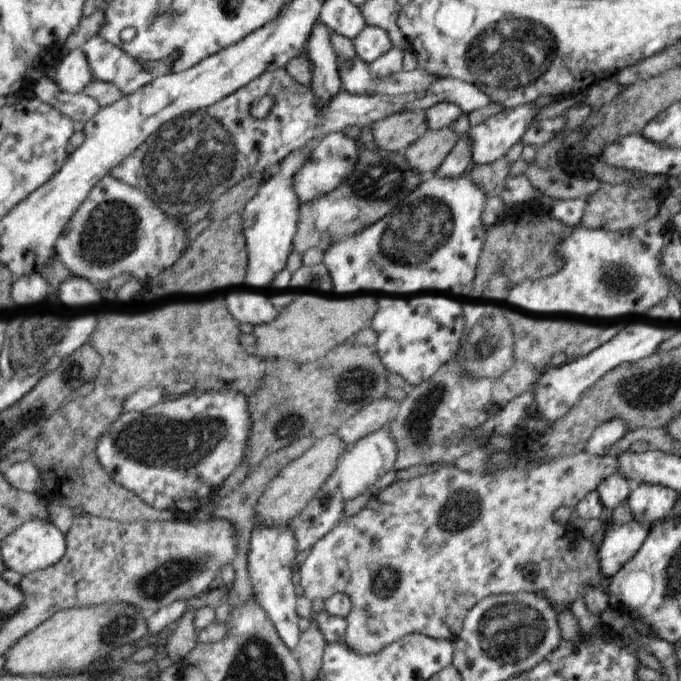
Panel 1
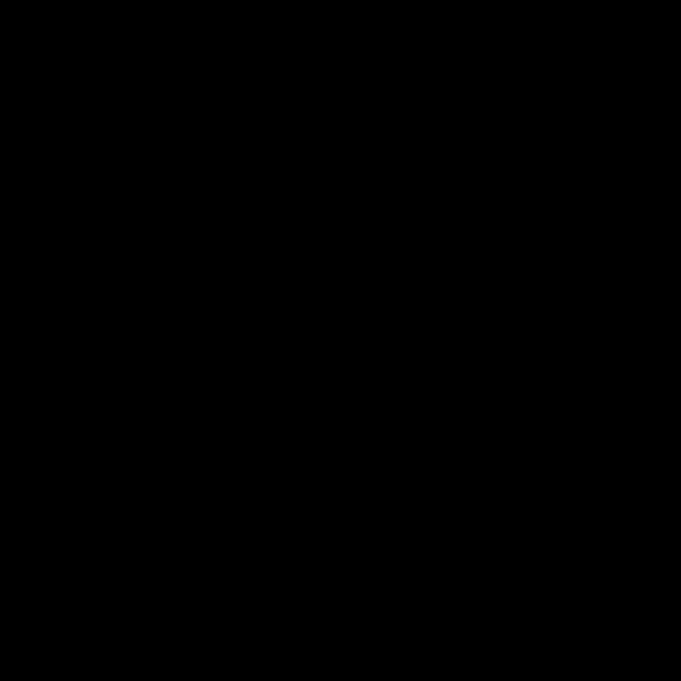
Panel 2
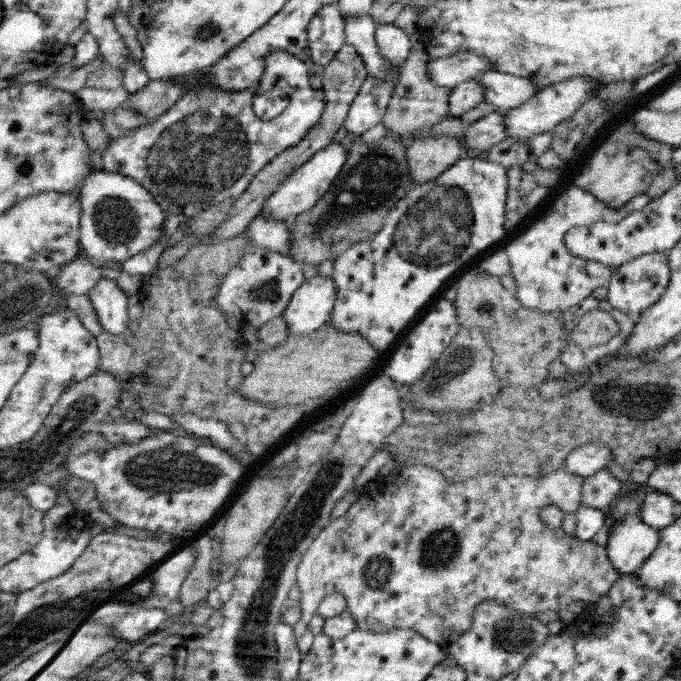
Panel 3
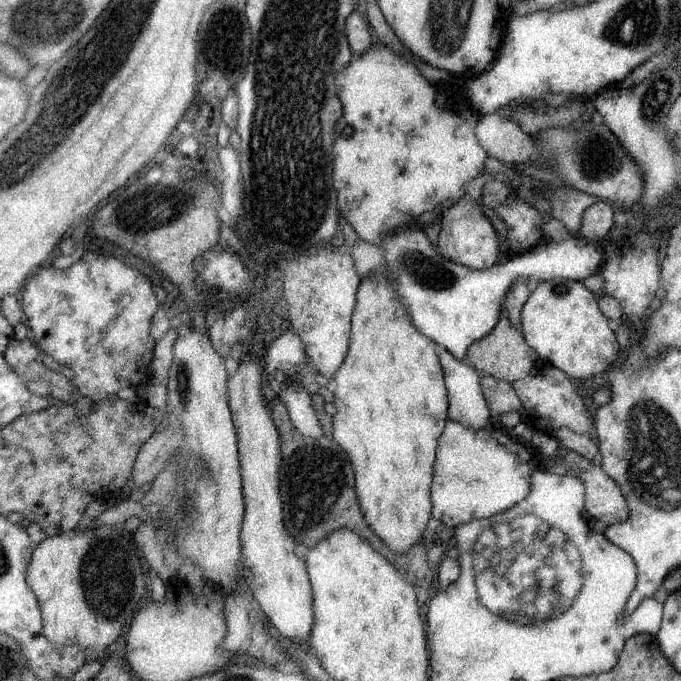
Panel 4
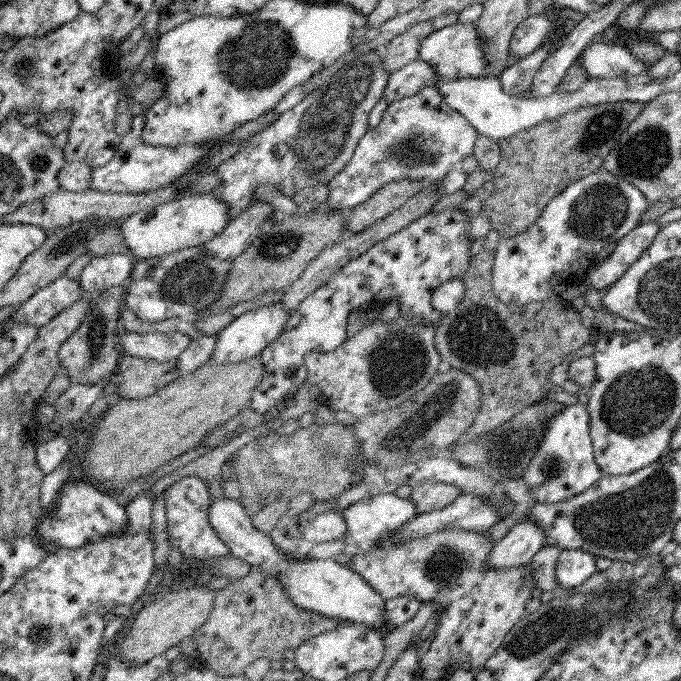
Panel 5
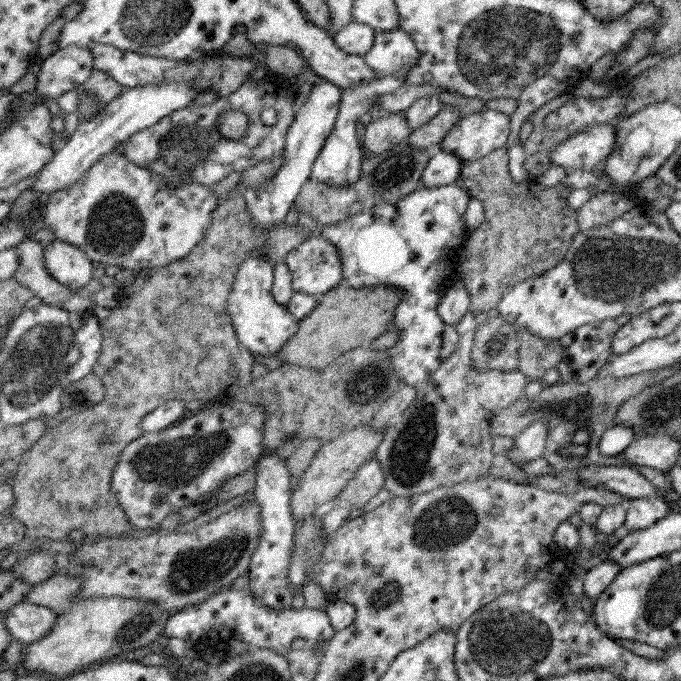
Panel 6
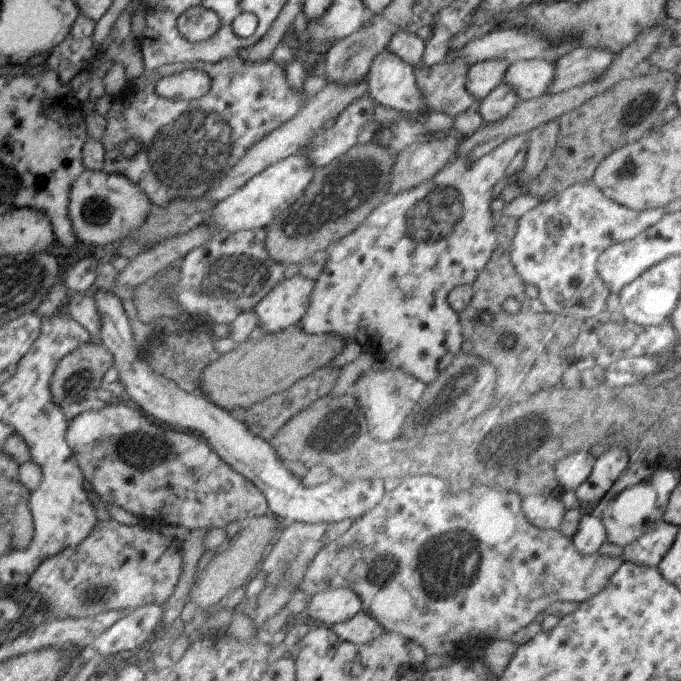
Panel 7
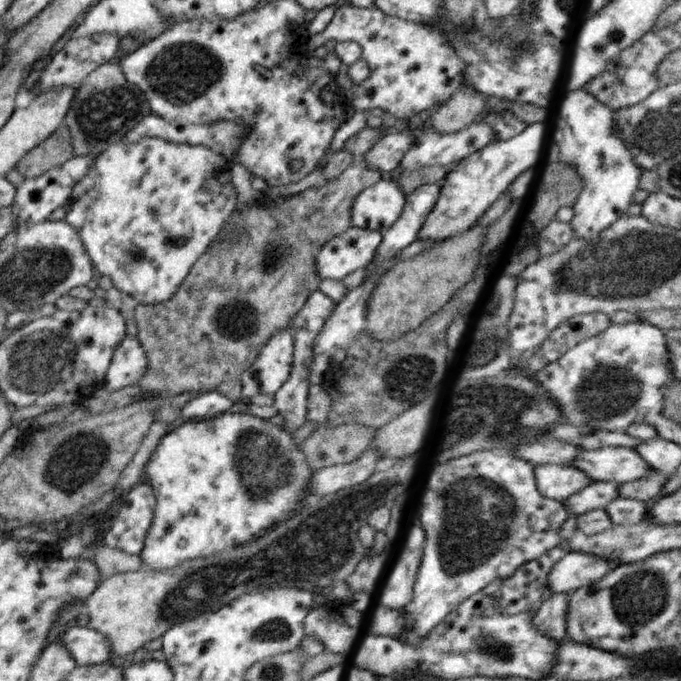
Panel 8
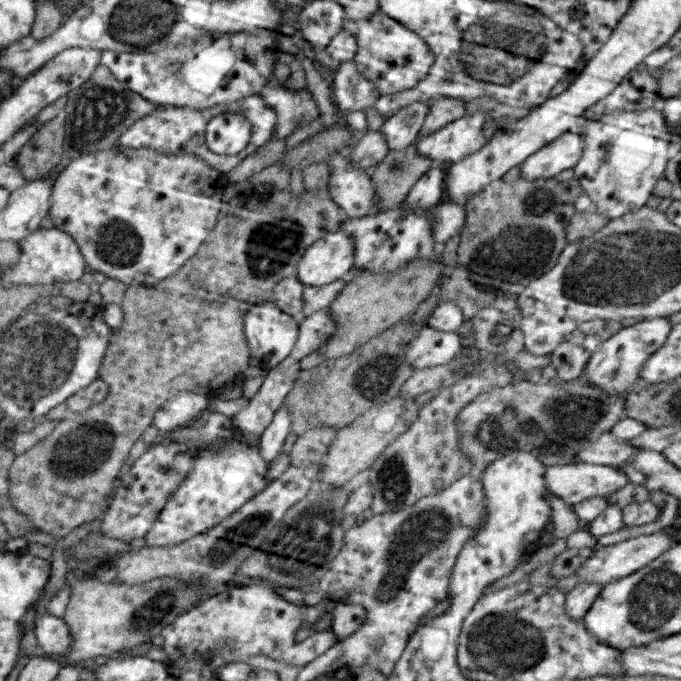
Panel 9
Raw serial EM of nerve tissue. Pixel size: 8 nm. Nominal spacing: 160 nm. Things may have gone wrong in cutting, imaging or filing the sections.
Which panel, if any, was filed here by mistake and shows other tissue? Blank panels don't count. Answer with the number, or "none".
4

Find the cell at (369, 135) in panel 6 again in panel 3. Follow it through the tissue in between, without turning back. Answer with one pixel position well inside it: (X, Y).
(417, 104)

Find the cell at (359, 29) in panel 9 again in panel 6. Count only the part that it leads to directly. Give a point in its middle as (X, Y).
(395, 50)

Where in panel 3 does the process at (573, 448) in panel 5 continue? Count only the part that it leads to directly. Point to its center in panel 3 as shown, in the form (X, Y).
(591, 459)

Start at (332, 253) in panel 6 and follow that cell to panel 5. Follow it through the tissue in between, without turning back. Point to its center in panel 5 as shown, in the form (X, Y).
(247, 337)

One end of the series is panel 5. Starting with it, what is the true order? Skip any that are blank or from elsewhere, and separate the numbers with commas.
5, 7, 3, 1, 6, 9, 8

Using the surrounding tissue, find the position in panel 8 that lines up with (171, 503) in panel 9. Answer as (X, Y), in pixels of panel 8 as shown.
(181, 506)

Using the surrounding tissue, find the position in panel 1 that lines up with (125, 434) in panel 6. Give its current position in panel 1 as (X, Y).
(125, 415)

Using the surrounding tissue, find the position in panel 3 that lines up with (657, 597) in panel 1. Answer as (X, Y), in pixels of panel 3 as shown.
(655, 603)

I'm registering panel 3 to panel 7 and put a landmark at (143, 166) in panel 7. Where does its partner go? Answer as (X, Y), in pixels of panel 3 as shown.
(150, 173)

